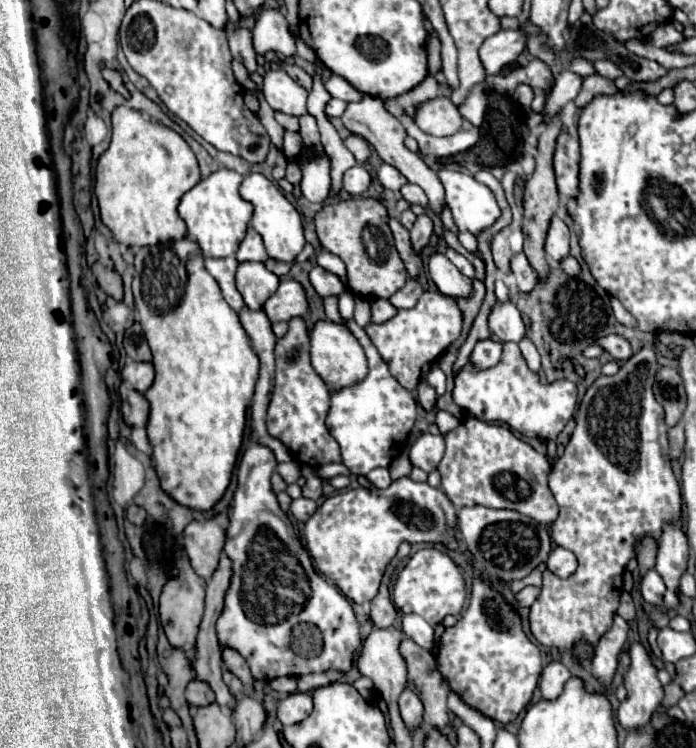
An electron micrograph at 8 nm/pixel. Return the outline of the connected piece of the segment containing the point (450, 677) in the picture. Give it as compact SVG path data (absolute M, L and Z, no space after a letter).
M482 578L474 580L468 610L452 628L446 628L440 644L438 670L470 708L508 724L532 702L542 672L540 650L522 632L520 618L512 606Z

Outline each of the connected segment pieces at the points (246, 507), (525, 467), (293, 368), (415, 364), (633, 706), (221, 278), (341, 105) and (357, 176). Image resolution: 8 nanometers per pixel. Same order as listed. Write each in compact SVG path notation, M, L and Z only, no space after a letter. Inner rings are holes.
M258 442L250 444L238 468L232 520L244 520L244 526L224 544L224 552L232 560L232 578L216 624L218 640L244 656L256 680L270 682L278 676L322 674L328 670L348 672L354 654L362 648L356 614L346 596L316 574L308 552L280 510L270 486L274 468L272 450ZM280 572L284 572L282 578L276 576Z
M466 418L458 428L448 432L444 440L446 454L438 470L442 474L442 490L456 508L474 504L510 508L536 522L544 522L546 526L558 518L558 504L548 488L550 462L530 444L516 438L506 426Z
M292 318L288 322L288 332L276 342L276 384L266 418L268 434L278 438L298 462L314 464L310 468L316 468L316 464L342 462L338 442L334 442L324 424L328 408L330 390L310 366L310 334L306 322L302 318Z
M424 292L414 308L398 310L398 314L392 320L384 324L366 326L366 334L378 348L384 362L388 364L392 376L410 392L420 382L422 366L436 362L436 358L442 356L448 350L448 346L460 336L460 330L462 330L462 312L456 300L444 294L430 294L430 292Z
M632 644L630 658L632 666L624 676L628 696L618 706L618 722L626 732L648 726L650 716L664 696L662 684L656 678L656 668L652 666L646 648L642 644Z
M202 252L202 255L206 264L206 270L216 278L216 282L222 288L224 300L238 312L244 306L242 296L236 290L236 282L234 282L238 260L232 258L232 256L230 258L212 258L212 256L204 256L204 252Z
M331 98L327 103L325 112L329 118L340 117L346 109L348 102L338 98Z
M356 164L354 168L346 170L344 172L344 190L350 194L350 196L360 196L368 190L370 186L370 174L364 166Z

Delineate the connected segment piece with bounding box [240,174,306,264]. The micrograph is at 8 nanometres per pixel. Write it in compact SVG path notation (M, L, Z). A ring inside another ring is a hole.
M262 174L244 176L240 184L240 196L254 204L254 216L250 220L250 226L254 226L254 230L258 230L258 234L262 236L268 256L280 262L294 264L296 256L302 252L306 244L304 232L302 232L302 216L298 214L298 210L284 198L282 190Z

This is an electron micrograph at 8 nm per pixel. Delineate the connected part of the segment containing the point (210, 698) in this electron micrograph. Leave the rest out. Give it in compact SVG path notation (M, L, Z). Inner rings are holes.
M196 678L190 682L190 686L186 686L186 700L192 706L208 706L216 700L216 696L210 690L210 686L206 686L206 682Z

